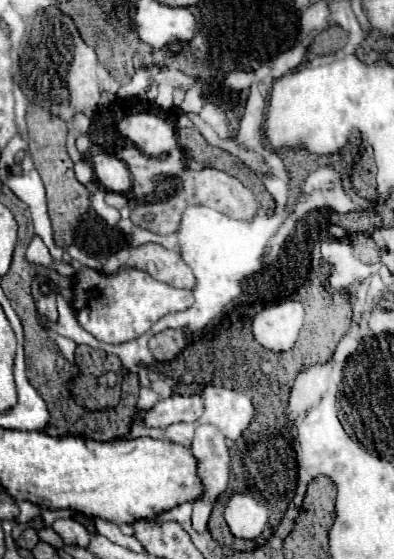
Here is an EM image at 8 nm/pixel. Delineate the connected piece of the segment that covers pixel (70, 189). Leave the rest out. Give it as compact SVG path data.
M34 102L28 106L26 114L28 122L28 142L30 142L30 154L34 160L36 170L42 176L42 182L46 186L46 198L48 198L48 214L54 228L54 240L58 246L72 244L72 232L76 228L78 218L88 210L90 206L90 194L88 190L76 180L74 176L74 162L70 160L66 152L66 134L68 126L62 118L54 116L48 108L42 108Z

